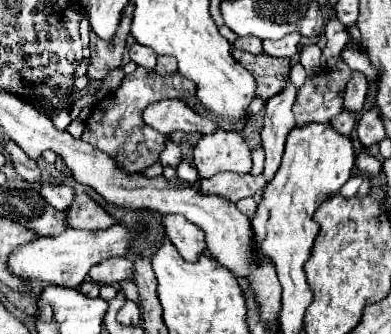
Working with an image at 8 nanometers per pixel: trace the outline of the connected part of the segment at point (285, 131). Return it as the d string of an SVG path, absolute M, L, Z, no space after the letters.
M288 81L280 93L276 93L272 99L266 101L266 107L264 107L266 117L262 127L262 147L266 151L266 163L264 163L266 179L272 179L272 175L280 167L286 137L296 127L296 121L292 115L294 99L296 99L296 87L292 81Z

